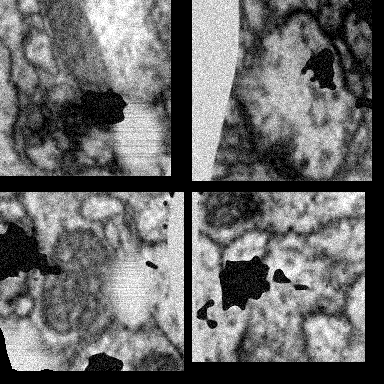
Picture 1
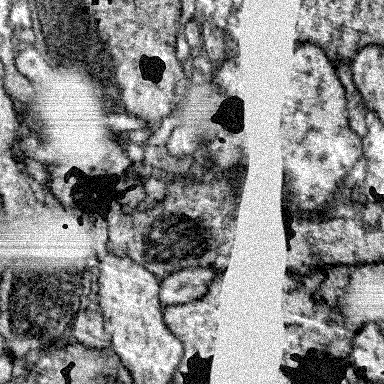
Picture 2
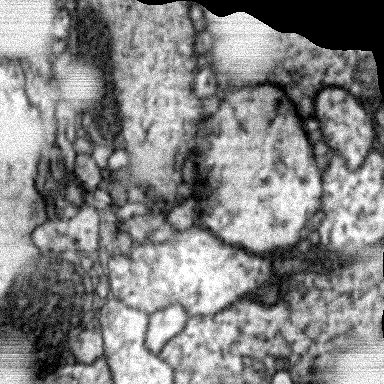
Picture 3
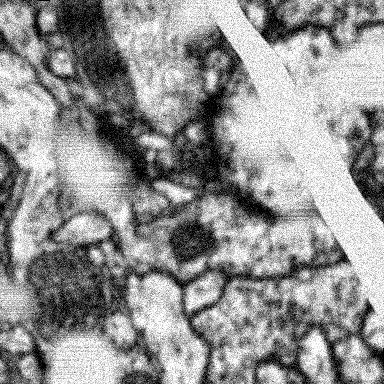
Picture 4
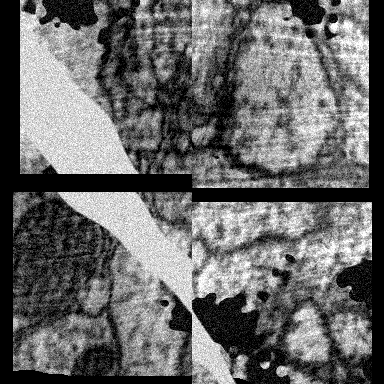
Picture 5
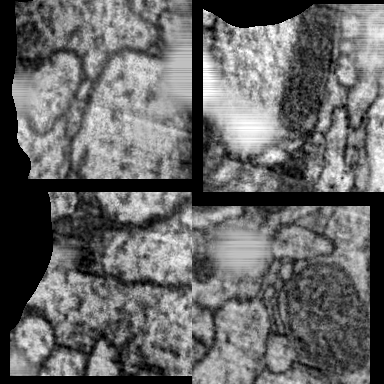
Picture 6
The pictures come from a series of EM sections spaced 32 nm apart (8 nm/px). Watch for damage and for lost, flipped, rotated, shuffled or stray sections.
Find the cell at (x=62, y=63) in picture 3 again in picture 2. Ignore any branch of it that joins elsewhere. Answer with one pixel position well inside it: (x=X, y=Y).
(x=32, y=65)

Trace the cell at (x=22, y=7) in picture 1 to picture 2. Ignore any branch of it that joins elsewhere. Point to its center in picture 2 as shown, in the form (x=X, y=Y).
(x=20, y=18)

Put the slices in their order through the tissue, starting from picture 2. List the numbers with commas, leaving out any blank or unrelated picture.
2, 1, 4, 6, 5, 3

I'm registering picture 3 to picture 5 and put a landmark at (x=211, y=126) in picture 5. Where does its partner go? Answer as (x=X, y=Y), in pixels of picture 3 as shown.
(x=189, y=209)

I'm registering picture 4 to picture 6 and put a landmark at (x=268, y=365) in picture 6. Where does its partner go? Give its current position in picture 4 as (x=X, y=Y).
(x=133, y=339)

